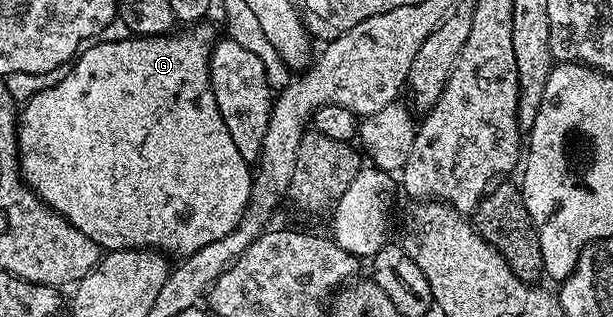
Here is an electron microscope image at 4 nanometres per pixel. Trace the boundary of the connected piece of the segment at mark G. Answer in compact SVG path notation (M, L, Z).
M196 24L191 28L184 28L181 34L169 32L155 38L133 36L121 42L97 41L81 49L67 71L69 74L57 86L48 86L45 90L38 91L25 106L23 103L19 111L16 143L20 145L20 172L24 181L31 186L37 198L42 199L51 210L57 210L71 226L78 228L78 232L90 236L90 240L94 240L94 244L105 251L149 249L165 256L197 254L199 250L206 248L206 244L214 244L214 240L222 240L222 236L234 232L234 228L244 217L248 197L252 195L253 171L242 152L238 152L234 140L230 140L222 112L218 112L212 81L208 78L208 61L218 33L216 34L214 27L204 25Z

